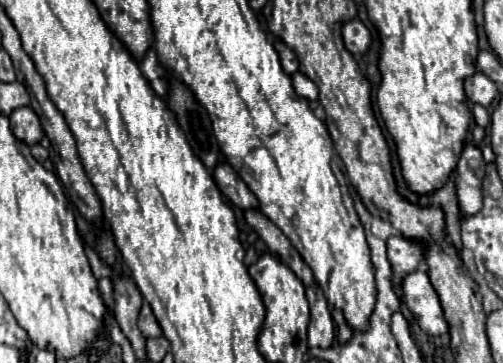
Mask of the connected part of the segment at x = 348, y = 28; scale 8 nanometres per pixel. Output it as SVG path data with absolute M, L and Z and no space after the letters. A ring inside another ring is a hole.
M352 18L352 20L342 24L342 40L344 40L346 50L358 56L358 54L364 54L368 50L372 36L370 36L368 28L358 18Z

